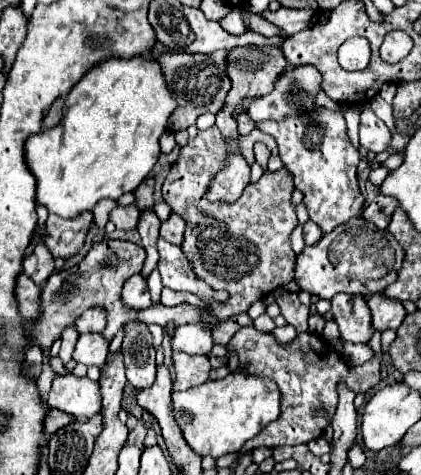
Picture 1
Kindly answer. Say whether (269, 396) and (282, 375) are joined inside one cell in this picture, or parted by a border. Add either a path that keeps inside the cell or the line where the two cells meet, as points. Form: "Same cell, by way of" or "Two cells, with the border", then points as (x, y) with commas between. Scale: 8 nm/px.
Two cells, with the border (239, 371), (242, 371), (244, 374), (273, 380), (279, 386), (281, 396), (280, 415), (277, 420), (270, 422), (259, 434), (256, 434)

